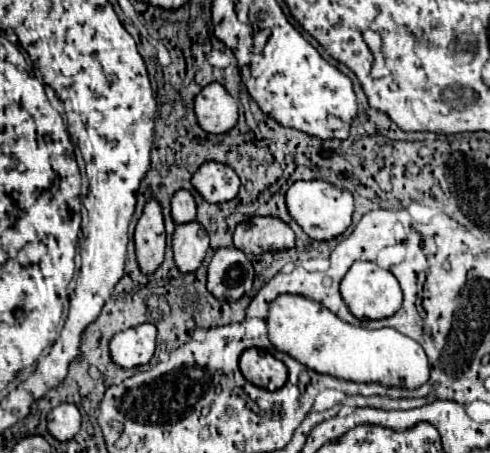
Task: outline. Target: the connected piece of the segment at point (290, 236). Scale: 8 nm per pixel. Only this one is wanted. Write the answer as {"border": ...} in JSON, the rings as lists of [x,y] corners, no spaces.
{"border":[[[250,217],[234,231],[234,247],[248,255],[294,247],[294,231],[278,217]]]}

